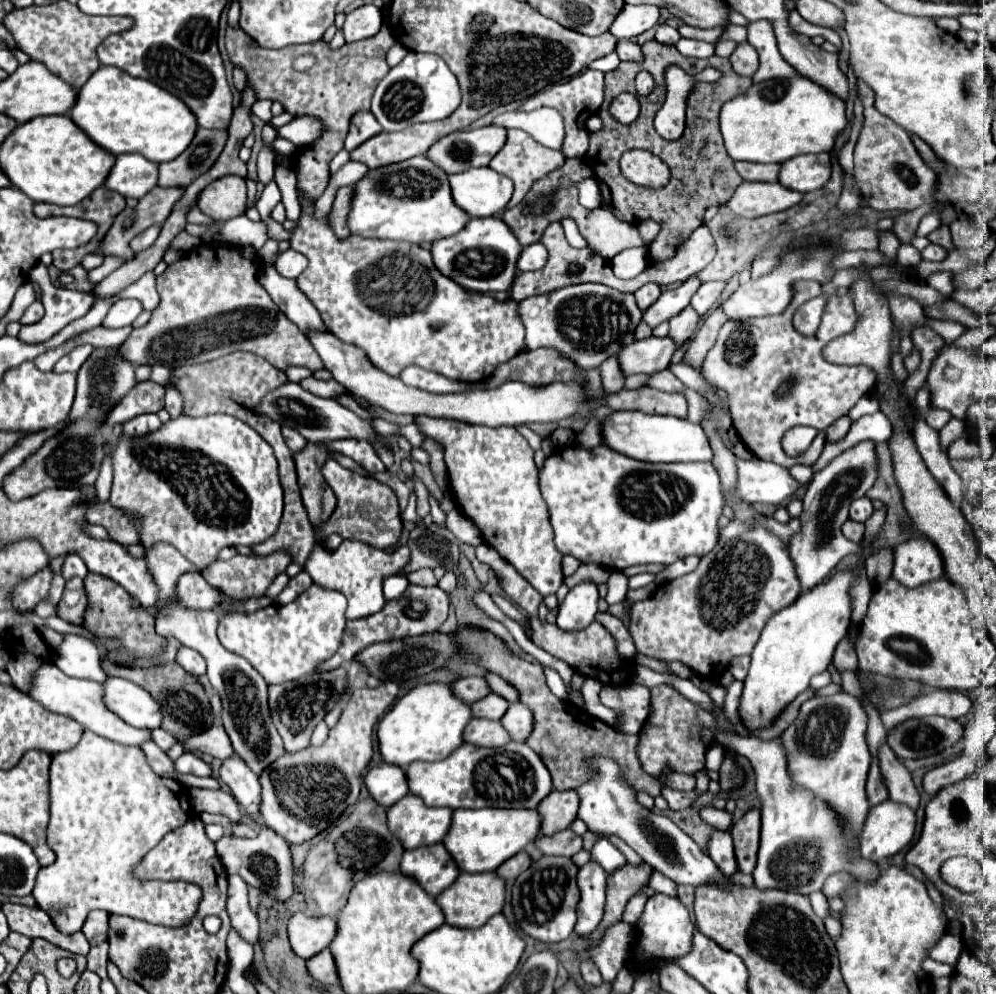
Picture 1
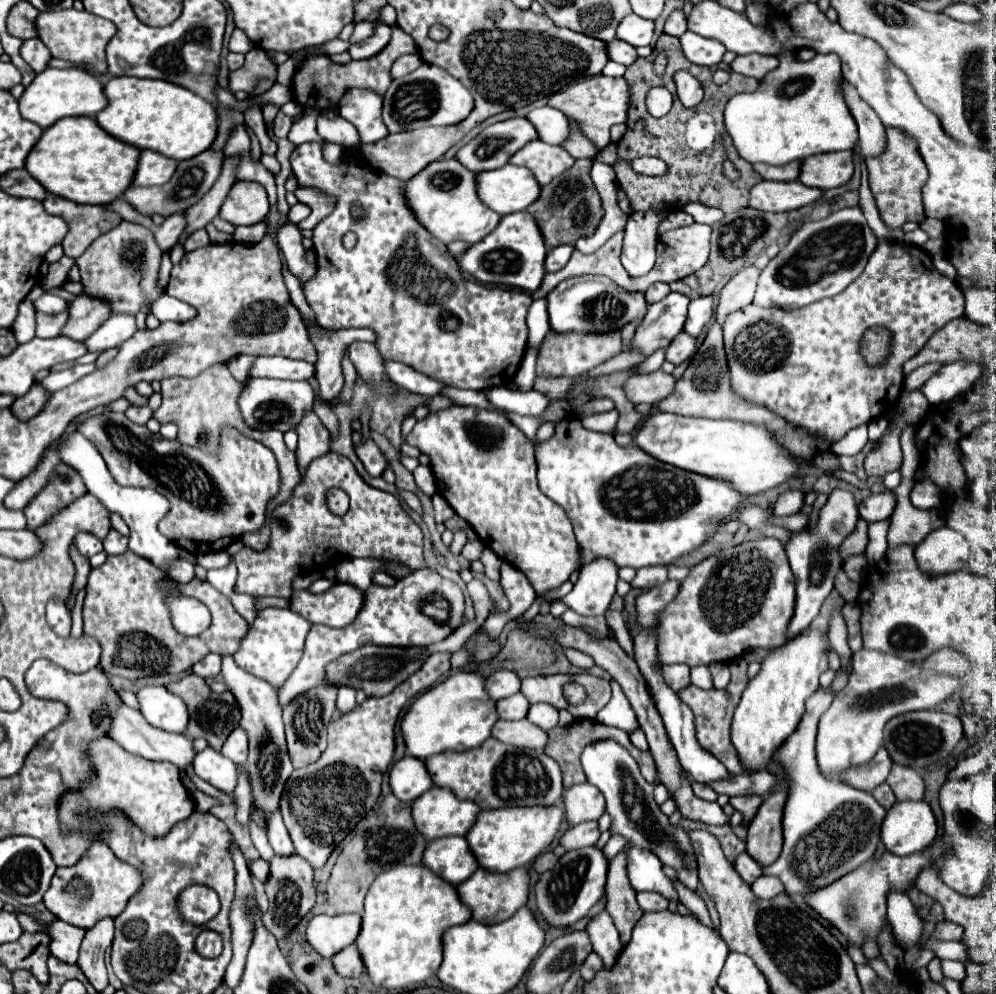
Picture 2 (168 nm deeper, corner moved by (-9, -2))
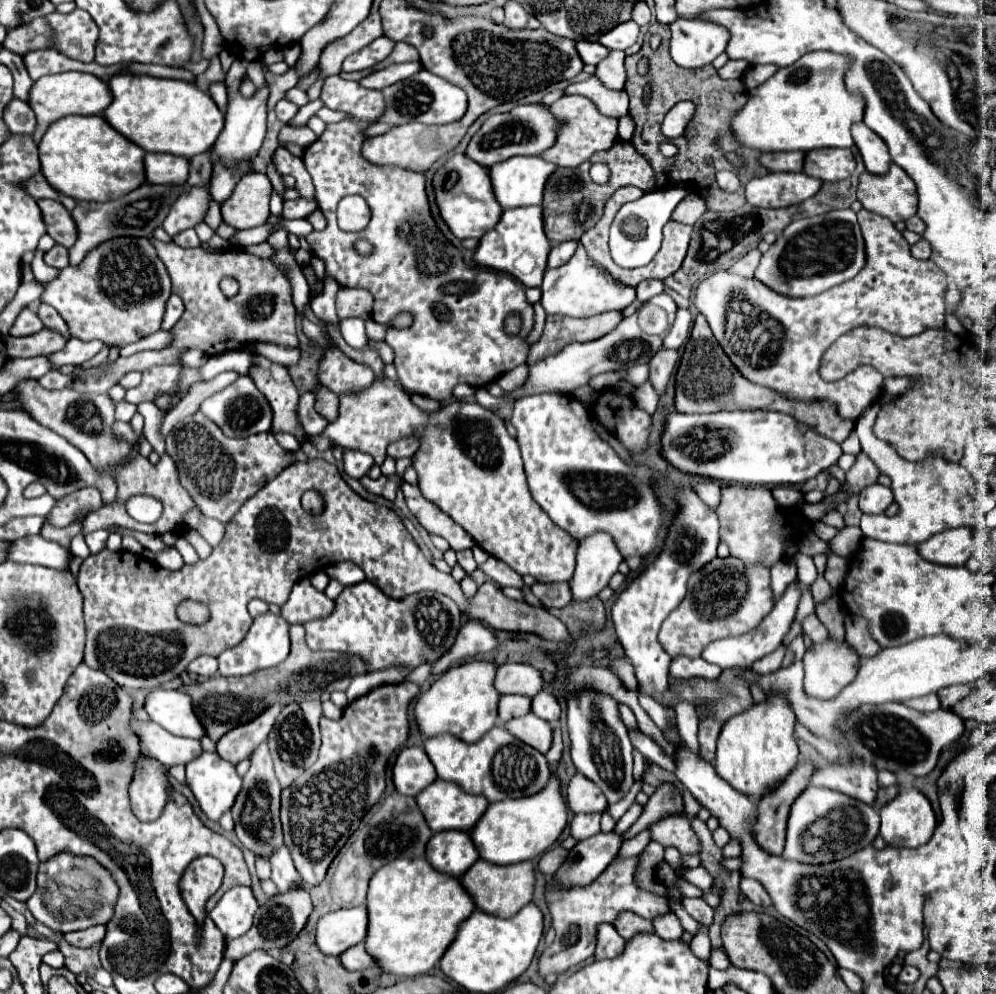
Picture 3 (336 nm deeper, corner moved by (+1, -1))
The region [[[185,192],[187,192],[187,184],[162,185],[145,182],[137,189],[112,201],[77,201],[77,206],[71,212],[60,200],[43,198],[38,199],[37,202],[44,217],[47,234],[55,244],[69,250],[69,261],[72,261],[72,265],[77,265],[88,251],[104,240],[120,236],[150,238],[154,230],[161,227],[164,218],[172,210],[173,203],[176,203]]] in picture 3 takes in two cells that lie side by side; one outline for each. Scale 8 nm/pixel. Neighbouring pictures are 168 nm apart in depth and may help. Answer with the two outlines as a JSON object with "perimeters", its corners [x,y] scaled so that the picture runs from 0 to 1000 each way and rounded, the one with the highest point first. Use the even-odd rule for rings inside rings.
{"perimeters":[[[[141,185],[141,188],[130,192],[123,198],[106,203],[77,202],[77,207],[71,212],[73,220],[79,229],[79,236],[73,248],[69,252],[69,263],[77,267],[84,261],[86,255],[103,244],[104,241],[115,238],[148,238],[162,228],[165,219],[173,211],[174,204],[188,193],[188,185]]],[[[43,199],[38,200],[37,203],[44,218],[47,235],[55,245],[70,252],[79,236],[79,229],[71,213],[62,206],[60,201]]]]}

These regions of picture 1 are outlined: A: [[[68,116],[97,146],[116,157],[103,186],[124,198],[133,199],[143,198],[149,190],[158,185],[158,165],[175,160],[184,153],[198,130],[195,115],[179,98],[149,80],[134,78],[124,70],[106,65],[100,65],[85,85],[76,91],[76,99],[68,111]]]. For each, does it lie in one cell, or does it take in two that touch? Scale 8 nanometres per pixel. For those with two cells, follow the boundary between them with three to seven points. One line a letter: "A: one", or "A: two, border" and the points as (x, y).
A: two, border (115, 156), (119, 153), (135, 152), (158, 164)

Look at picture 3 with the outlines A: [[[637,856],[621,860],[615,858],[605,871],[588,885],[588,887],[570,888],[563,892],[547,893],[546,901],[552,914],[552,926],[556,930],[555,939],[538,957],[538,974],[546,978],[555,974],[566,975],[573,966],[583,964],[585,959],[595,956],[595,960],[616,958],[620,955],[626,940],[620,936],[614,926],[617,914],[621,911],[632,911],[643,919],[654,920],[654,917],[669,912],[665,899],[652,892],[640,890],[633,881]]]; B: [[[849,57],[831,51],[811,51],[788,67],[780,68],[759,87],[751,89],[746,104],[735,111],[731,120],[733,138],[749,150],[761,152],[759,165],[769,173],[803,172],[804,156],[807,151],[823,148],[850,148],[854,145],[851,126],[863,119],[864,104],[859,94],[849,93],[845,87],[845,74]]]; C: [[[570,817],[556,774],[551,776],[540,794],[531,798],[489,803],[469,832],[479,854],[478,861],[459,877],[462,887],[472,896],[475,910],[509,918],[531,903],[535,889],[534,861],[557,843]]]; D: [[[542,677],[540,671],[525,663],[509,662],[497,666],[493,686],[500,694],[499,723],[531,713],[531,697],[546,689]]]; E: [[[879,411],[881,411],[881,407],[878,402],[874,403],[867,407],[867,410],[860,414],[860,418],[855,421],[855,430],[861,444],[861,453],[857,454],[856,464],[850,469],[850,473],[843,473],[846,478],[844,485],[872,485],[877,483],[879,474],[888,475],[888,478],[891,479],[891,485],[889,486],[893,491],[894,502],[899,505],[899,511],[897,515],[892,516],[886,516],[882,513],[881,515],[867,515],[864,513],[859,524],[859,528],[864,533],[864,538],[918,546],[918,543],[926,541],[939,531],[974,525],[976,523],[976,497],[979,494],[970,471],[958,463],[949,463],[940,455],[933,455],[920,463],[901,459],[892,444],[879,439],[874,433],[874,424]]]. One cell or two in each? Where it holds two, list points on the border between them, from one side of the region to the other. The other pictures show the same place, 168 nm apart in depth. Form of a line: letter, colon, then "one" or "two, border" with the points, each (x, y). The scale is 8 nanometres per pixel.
A: two, border (610, 924), (608, 922), (601, 922), (595, 928), (594, 955)
B: two, border (761, 154), (792, 150), (801, 150), (804, 154)
C: two, border (478, 858), (503, 865), (529, 859), (533, 861)
D: two, border (500, 696), (502, 694), (514, 693), (523, 694), (530, 698)
E: two, border (861, 452), (864, 452), (869, 457), (879, 473)

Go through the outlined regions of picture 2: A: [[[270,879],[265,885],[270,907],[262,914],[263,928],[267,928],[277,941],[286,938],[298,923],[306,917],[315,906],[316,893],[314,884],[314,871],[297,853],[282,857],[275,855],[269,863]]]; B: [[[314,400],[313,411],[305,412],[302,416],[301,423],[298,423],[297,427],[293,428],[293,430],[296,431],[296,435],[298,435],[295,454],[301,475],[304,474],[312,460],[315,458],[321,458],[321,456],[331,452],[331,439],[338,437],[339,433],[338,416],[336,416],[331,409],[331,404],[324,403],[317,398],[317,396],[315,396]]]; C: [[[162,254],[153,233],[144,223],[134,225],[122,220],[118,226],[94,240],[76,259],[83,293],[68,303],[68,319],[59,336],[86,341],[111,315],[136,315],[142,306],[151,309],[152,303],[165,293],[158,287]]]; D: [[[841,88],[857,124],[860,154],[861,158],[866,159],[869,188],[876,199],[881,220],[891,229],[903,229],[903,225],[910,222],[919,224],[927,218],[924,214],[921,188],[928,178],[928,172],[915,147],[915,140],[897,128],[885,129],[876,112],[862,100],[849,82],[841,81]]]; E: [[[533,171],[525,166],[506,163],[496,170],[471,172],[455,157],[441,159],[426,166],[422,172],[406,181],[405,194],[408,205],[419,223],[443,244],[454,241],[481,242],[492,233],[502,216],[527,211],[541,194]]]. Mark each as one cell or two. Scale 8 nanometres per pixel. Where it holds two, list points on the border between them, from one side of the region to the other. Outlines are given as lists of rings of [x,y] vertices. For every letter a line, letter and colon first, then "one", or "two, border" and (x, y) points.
A: one
B: two, border (313, 410), (319, 421), (329, 432), (331, 438)
C: two, border (82, 294), (91, 298), (101, 299), (109, 308), (111, 314)
D: two, border (886, 129), (885, 150), (877, 156), (866, 159)
E: two, border (477, 173), (477, 196), (483, 203), (501, 216)

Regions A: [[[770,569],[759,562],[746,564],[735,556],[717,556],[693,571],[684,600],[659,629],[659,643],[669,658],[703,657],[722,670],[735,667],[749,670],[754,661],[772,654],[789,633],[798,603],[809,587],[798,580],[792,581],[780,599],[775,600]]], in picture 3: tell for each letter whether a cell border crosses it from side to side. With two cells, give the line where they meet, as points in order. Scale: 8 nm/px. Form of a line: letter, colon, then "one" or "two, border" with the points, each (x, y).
A: two, border (775, 600), (771, 610), (754, 629), (710, 642), (701, 651), (701, 656)

